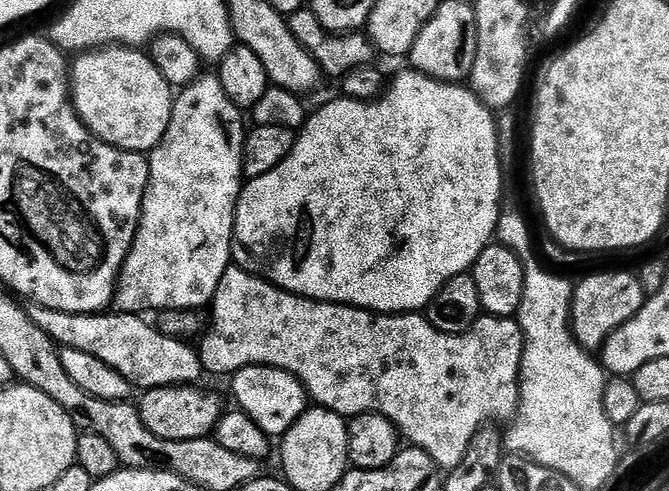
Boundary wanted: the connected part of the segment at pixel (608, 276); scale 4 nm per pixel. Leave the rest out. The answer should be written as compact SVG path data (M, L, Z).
M602 272L578 282L573 289L570 313L570 329L577 344L588 352L601 349L617 329L640 312L645 299L639 277L633 273Z

